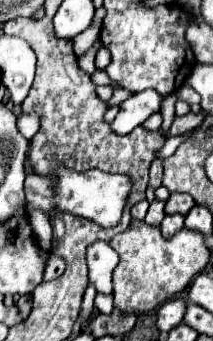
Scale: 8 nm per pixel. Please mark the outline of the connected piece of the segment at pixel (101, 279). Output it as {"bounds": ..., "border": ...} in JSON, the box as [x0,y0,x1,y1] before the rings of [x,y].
{"bounds":[87,242,117,294],"border":[[[95,242],[87,250],[87,266],[89,266],[89,282],[95,286],[99,294],[111,294],[113,284],[111,276],[117,266],[117,254],[107,242]]]}

